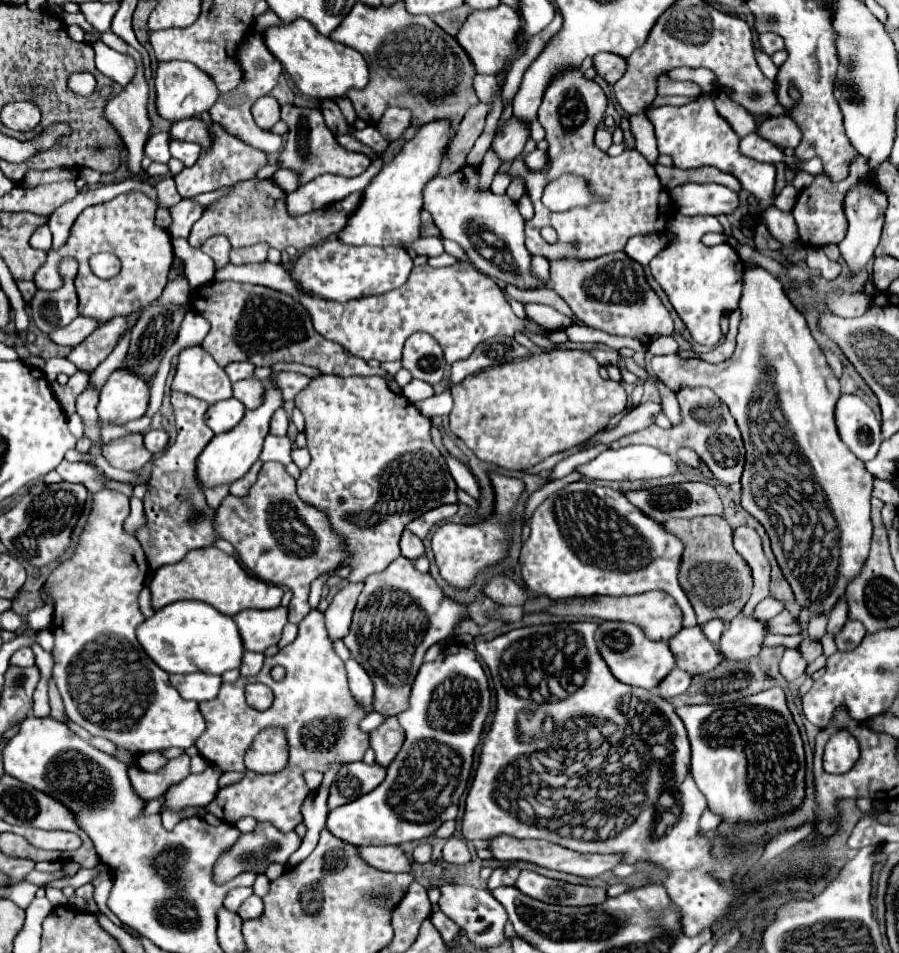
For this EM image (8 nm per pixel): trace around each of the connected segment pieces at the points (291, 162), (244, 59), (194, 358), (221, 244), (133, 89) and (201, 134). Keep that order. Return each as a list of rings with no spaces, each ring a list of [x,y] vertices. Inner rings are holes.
[[[282,105],[282,121],[288,123],[288,141],[280,153],[280,165],[288,167],[288,169],[298,169],[300,177],[302,177],[300,179],[302,185],[324,173],[356,177],[368,169],[368,165],[370,165],[368,155],[356,153],[356,151],[346,151],[344,147],[340,147],[336,143],[332,131],[326,127],[324,117],[318,109]]]
[[[248,33],[246,39],[242,41],[242,45],[236,51],[240,67],[242,67],[242,81],[236,89],[224,93],[218,97],[216,105],[210,109],[212,121],[220,123],[224,129],[228,129],[228,133],[240,137],[242,141],[246,141],[248,145],[264,151],[264,153],[278,153],[282,149],[282,135],[276,135],[268,129],[260,129],[250,113],[250,107],[254,105],[254,101],[260,97],[270,93],[273,87],[277,85],[280,75],[283,73],[283,67],[280,62],[264,47],[262,43],[262,35],[260,33]]]
[[[196,345],[180,353],[172,391],[192,395],[212,405],[232,397],[232,383],[224,369]]]
[[[218,235],[218,237],[210,237],[204,245],[202,245],[202,251],[206,255],[210,255],[214,259],[214,265],[216,265],[216,271],[222,269],[224,265],[228,265],[228,253],[230,253],[230,243],[226,237]]]
[[[112,31],[102,33],[100,39],[102,39],[108,47],[116,49],[118,53],[130,55],[130,57],[136,61],[136,75],[134,75],[134,79],[132,79],[116,97],[112,97],[112,99],[106,103],[104,115],[108,117],[108,121],[112,123],[112,127],[118,131],[120,139],[124,141],[124,149],[126,149],[126,167],[128,167],[128,171],[130,171],[132,175],[136,175],[138,179],[144,181],[144,179],[148,179],[148,173],[140,167],[140,161],[142,161],[142,157],[144,157],[144,143],[146,143],[146,139],[148,139],[150,119],[148,119],[148,111],[146,111],[146,105],[148,105],[148,83],[146,83],[146,79],[144,79],[142,59],[140,59],[140,53],[138,53],[136,49],[132,49],[130,45],[126,45],[126,43],[124,43],[120,37],[116,37]]]
[[[192,117],[192,119],[186,119],[186,121],[172,125],[170,139],[172,141],[196,141],[202,147],[206,147],[210,143],[208,127],[198,117]]]

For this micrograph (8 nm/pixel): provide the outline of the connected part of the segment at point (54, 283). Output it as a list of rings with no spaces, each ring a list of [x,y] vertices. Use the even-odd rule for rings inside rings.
[[[124,193],[112,201],[86,207],[70,229],[70,237],[64,247],[50,249],[44,265],[34,275],[36,289],[55,291],[62,287],[63,280],[58,275],[58,261],[62,257],[74,257],[80,263],[76,277],[76,295],[80,315],[88,315],[106,323],[116,315],[130,315],[132,311],[148,305],[160,297],[166,287],[170,263],[174,259],[170,235],[166,229],[156,225],[156,203],[142,193]],[[96,253],[114,253],[122,269],[112,279],[100,279],[92,273],[88,259]]]

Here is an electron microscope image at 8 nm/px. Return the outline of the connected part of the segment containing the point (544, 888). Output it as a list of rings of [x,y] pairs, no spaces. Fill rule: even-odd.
[[[522,871],[516,881],[516,887],[532,899],[558,905],[596,905],[608,897],[604,887],[570,885],[564,881],[542,877],[534,871]]]

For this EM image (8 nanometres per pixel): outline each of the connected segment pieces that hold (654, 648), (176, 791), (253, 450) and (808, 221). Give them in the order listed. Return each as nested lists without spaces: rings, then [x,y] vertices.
[[[604,621],[596,629],[594,639],[600,649],[600,655],[608,663],[608,669],[620,683],[642,687],[642,689],[654,689],[676,667],[676,659],[668,649],[668,643],[646,639],[644,633],[632,623]]]
[[[210,765],[206,771],[190,775],[182,783],[170,787],[165,792],[166,801],[162,811],[166,809],[181,811],[184,807],[190,807],[190,805],[206,807],[208,803],[212,803],[212,799],[218,793],[220,775],[222,775],[222,771],[214,765]]]
[[[266,381],[262,405],[246,411],[244,419],[232,431],[212,437],[212,441],[206,445],[206,449],[198,457],[198,477],[204,487],[212,487],[218,483],[232,483],[232,481],[240,479],[252,467],[252,463],[258,459],[258,455],[262,451],[264,437],[270,431],[270,419],[276,413],[276,409],[282,407],[282,403],[284,403],[284,399],[282,399],[280,387],[272,381]]]
[[[858,157],[852,159],[852,165],[850,165],[850,175],[840,181],[840,183],[834,183],[828,179],[828,175],[816,175],[812,185],[808,185],[806,189],[800,191],[798,195],[798,201],[792,209],[792,215],[796,219],[796,225],[798,225],[798,231],[800,231],[800,241],[802,245],[814,245],[814,247],[824,247],[826,243],[840,243],[844,239],[848,221],[844,213],[844,197],[848,193],[848,189],[852,189],[852,185],[860,185],[858,179],[862,179],[866,175],[866,165],[868,161],[864,161],[864,157]]]

